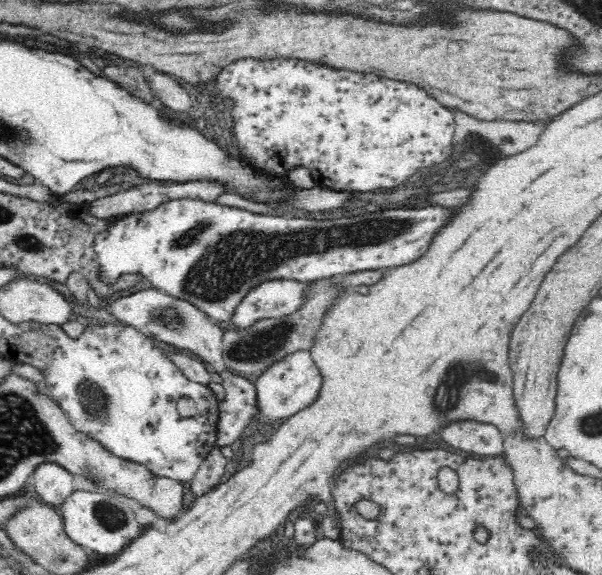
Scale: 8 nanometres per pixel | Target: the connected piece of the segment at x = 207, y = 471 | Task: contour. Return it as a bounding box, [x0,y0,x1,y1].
[191,445,228,496]

